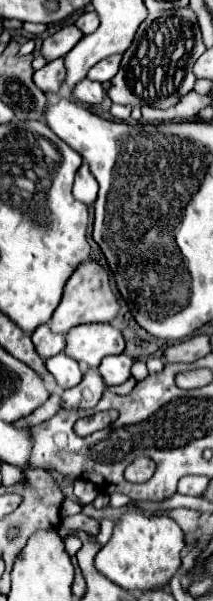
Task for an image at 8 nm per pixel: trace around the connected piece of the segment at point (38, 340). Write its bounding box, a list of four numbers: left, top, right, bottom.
[33,324,65,360]

